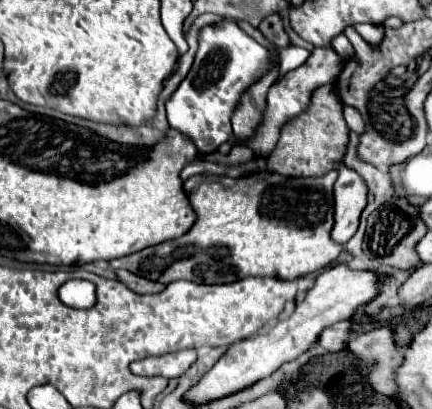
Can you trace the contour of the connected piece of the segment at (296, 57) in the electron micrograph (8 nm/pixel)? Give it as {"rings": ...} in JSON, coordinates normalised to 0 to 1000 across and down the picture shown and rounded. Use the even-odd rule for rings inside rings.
{"rings":[[[681,110],[648,120],[648,183],[657,183],[662,174],[671,174],[681,164],[694,164],[713,144],[713,134],[718,134],[713,120],[681,115]]]}

